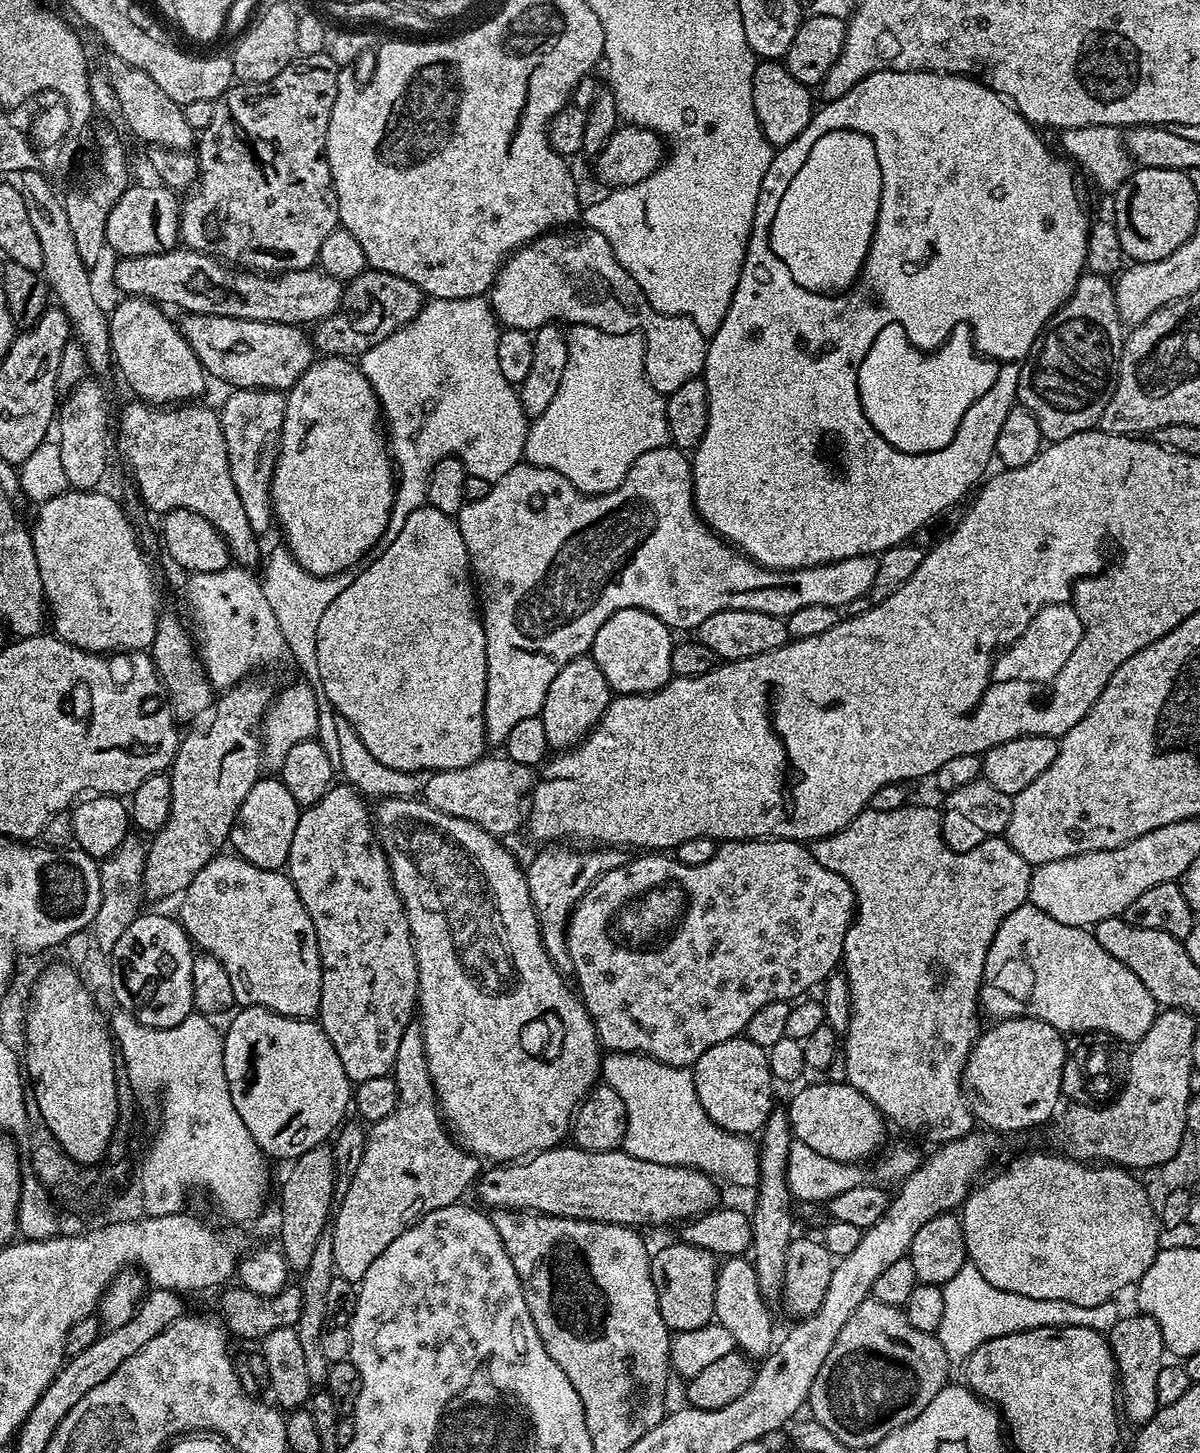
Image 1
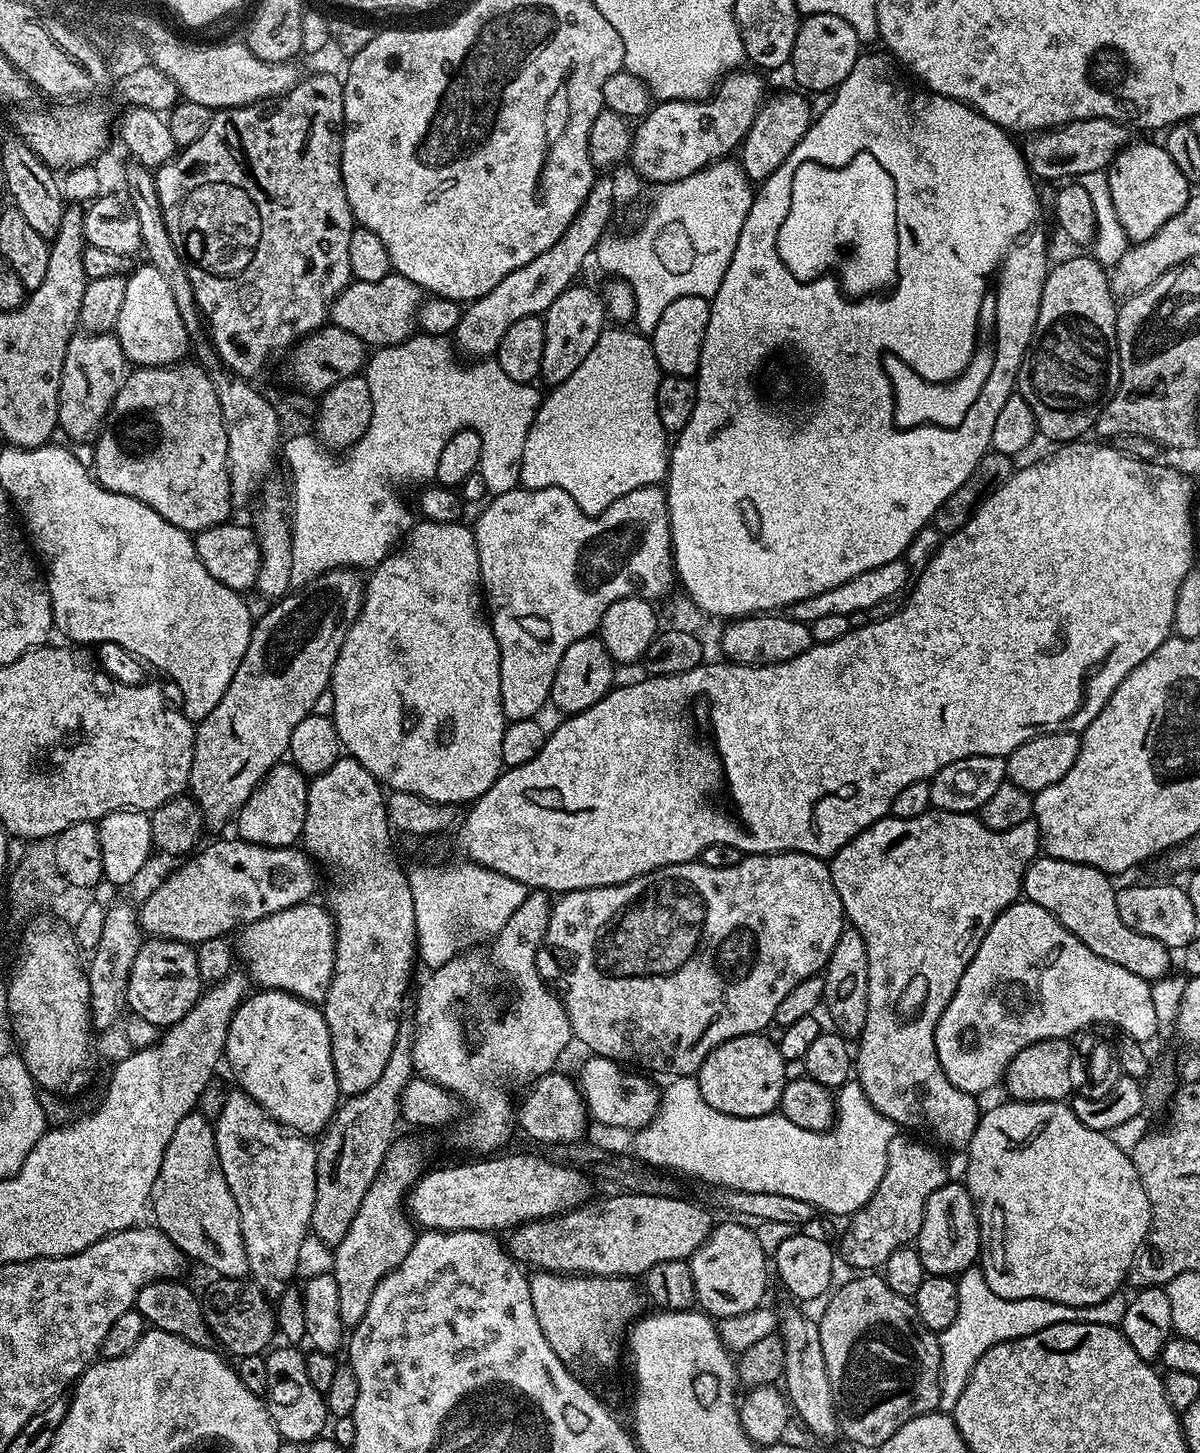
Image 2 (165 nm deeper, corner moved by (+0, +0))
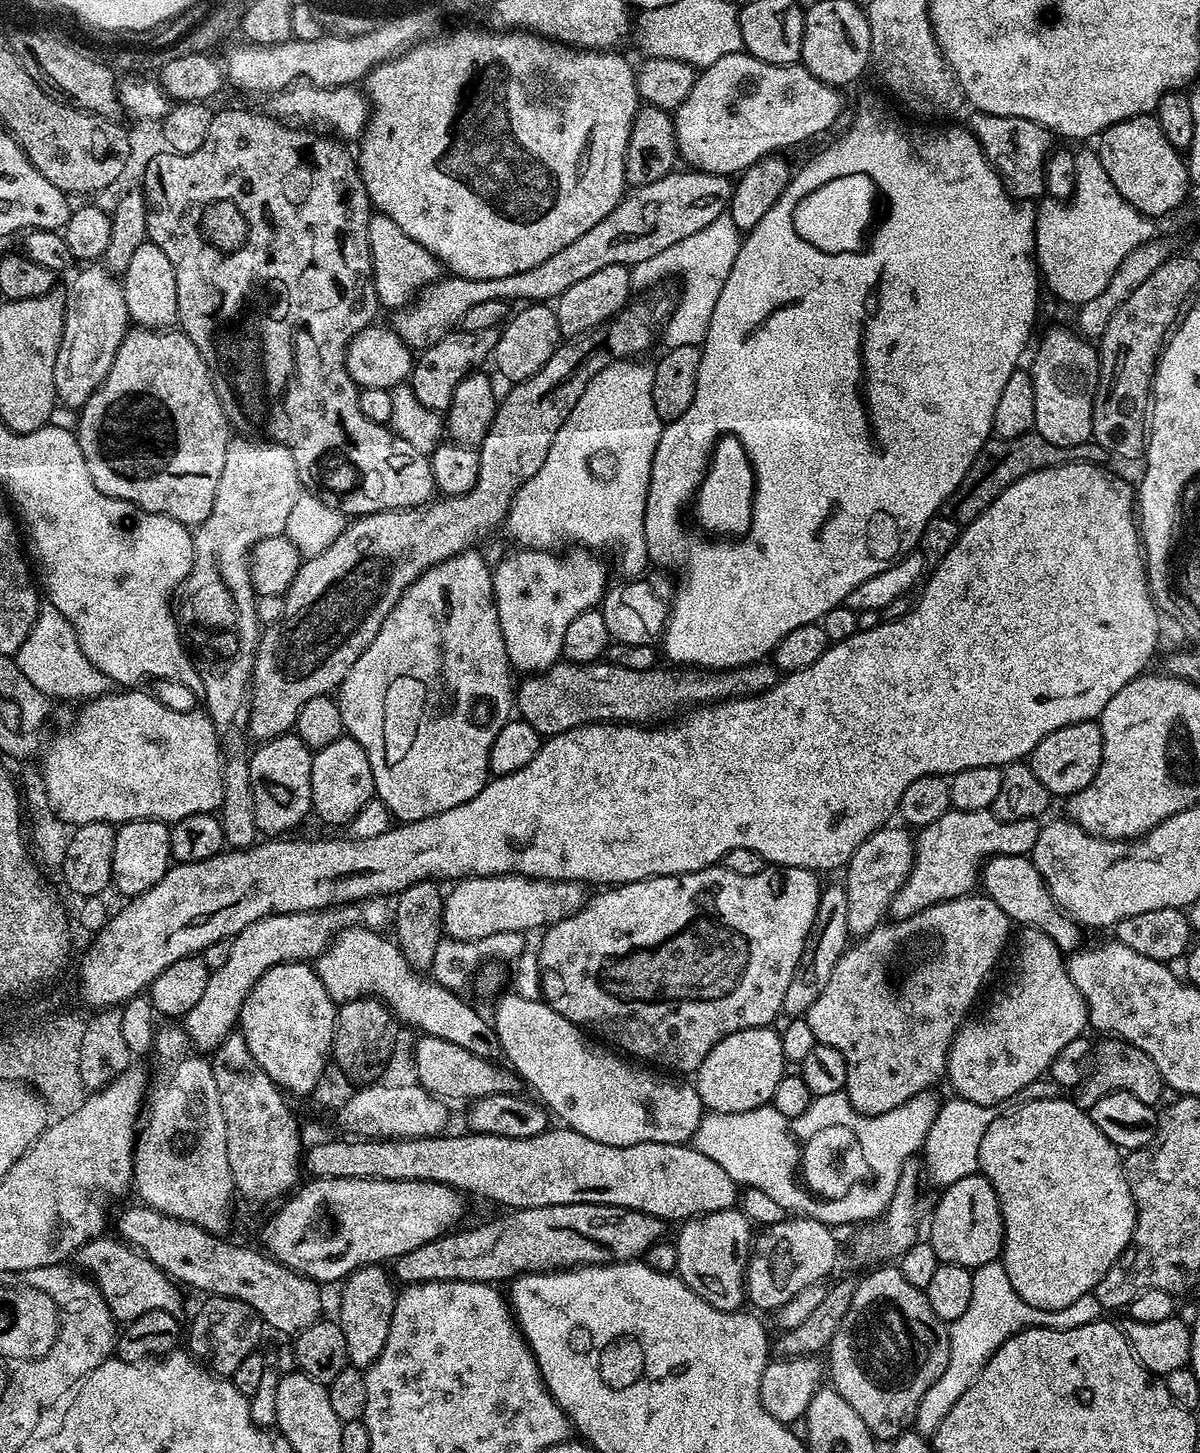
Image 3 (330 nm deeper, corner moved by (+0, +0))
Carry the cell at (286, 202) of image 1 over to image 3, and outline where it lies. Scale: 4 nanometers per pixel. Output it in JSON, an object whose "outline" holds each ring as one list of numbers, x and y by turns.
{"outline":[[224,108,217,111,210,122,206,142,194,150,194,154,178,154,160,150,157,156,148,160,144,168,144,201,148,204,148,240,158,245,162,254,170,258,176,275,178,294,179,331,198,346,202,358,209,366,215,366,212,384,224,407,228,423,240,434,265,434,269,441,286,446,294,454,298,466,300,483,309,493,319,496,328,508,338,510,346,518,369,516,375,512,402,512,405,508,421,508,429,503,436,492,432,473,432,461,425,453,418,451,406,438,402,438,391,427,381,421,368,420,362,414,360,405,361,389,350,378,346,370,344,355,348,343,363,328,369,327,378,313,378,301,372,281,372,259,368,227,374,209,366,194,366,186,360,177,357,161,347,152,343,143,332,138,315,140,311,131,300,126,285,124,271,114,246,112,240,108]]}

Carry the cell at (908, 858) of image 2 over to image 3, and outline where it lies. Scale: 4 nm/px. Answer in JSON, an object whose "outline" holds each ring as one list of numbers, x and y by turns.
{"outline":[[949,810,938,818,938,822,927,824,919,829,915,837,915,863,909,872,908,880,898,890,892,900,890,912,895,919,901,920,931,904,941,904,959,896,967,896,977,887,982,876,982,869,986,860,994,856,1022,856,1031,853,1034,842,1038,842,1038,834,1042,827,1040,820,1019,820,1010,822,999,820,991,810,983,812,967,812,966,810]]}

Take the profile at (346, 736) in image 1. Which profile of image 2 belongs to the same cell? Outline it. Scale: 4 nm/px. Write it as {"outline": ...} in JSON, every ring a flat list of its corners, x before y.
{"outline":[[467,858,448,864,418,864,407,869,413,895,417,953,419,961,434,969,461,953,471,936,495,936,508,918,522,906,529,894,524,883,490,871]]}

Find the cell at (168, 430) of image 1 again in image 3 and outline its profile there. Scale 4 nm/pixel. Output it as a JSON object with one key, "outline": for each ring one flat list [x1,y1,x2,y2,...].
{"outline":[[139,326,128,331,124,335,122,346,118,346,118,354,114,354,110,374,106,374,106,378,98,386,98,390,94,390,94,394,90,394,90,398,78,412,80,425,75,425,74,431,76,440,80,443,82,458,86,458,86,470,90,470,90,482,94,482,94,486,98,486,98,490,110,498,125,500,147,512,174,518,179,524,195,526,206,522,206,518,210,518,210,509,214,506,214,494,218,494,218,478,222,478,222,465,226,463,226,446,230,439,228,417,224,415,224,407,220,405,212,378,213,373,210,371,210,366,202,358,198,346,194,346,194,342,190,342,190,338,183,332,149,330]]}

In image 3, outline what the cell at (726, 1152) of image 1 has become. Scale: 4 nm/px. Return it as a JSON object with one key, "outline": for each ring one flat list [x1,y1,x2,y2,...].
{"outline":[[932,1090,923,1092,914,1098,910,1098,905,1104,898,1106,894,1110,886,1110,886,1114,881,1116,863,1116,848,1101,848,1097,844,1092,815,1097,810,1107,806,1110,806,1114,798,1114,798,1118,786,1118,786,1114,778,1114,778,1110,774,1110,770,1106,746,1110,745,1112,708,1112,700,1120,700,1125,694,1137,694,1146,699,1152,706,1154,706,1158,718,1162,718,1166,722,1166,722,1170,726,1170,726,1174,730,1174,730,1178,734,1178,734,1182,738,1186,744,1187,745,1184,748,1188,757,1188,766,1199,773,1200,778,1207,789,1208,792,1211,789,1213,806,1216,810,1220,820,1220,823,1224,829,1226,837,1224,856,1226,861,1222,875,1221,887,1211,888,1204,894,1198,895,1187,898,1186,898,1178,902,1173,903,1164,907,1160,913,1159,923,1149,926,1142,926,1134,930,1134,930,1126,934,1126,934,1118,938,1114,942,1103,941,1097,936,1097,936,1094]]}

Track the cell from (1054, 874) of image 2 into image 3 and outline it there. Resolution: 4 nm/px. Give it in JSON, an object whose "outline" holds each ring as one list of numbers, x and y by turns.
{"outline":[[1027,855,1022,856,994,856,986,860,982,869,982,892,989,896,1008,915,1013,925,1020,924,1024,928,1036,928,1046,938,1050,938,1059,946,1061,952,1071,954,1081,947,1081,925,1071,920,1060,909,1049,894,1044,884,1042,874,1032,865]]}

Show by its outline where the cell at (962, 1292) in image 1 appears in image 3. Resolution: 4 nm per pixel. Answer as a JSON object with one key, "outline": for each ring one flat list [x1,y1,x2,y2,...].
{"outline":[[999,1259,974,1269,972,1281,974,1291,970,1293,970,1306,966,1306,962,1318,953,1320,950,1324,950,1362,942,1378,938,1378,938,1382,934,1382,934,1386,930,1386,926,1394,922,1394,922,1402,918,1406,914,1421,917,1433,931,1434,938,1430,938,1426,942,1426,942,1418,946,1418,946,1414,950,1414,950,1409,958,1402,958,1398,962,1398,962,1394,966,1394,966,1390,974,1386,986,1362,990,1362,992,1355,1014,1334,1027,1328,1077,1328,1092,1324,1102,1316,1100,1303,1094,1294,1078,1298,1078,1302,1062,1310,1042,1310,1022,1302,1022,1298,1018,1298,1018,1290,1010,1286,1010,1277,1006,1275,1003,1263]]}

